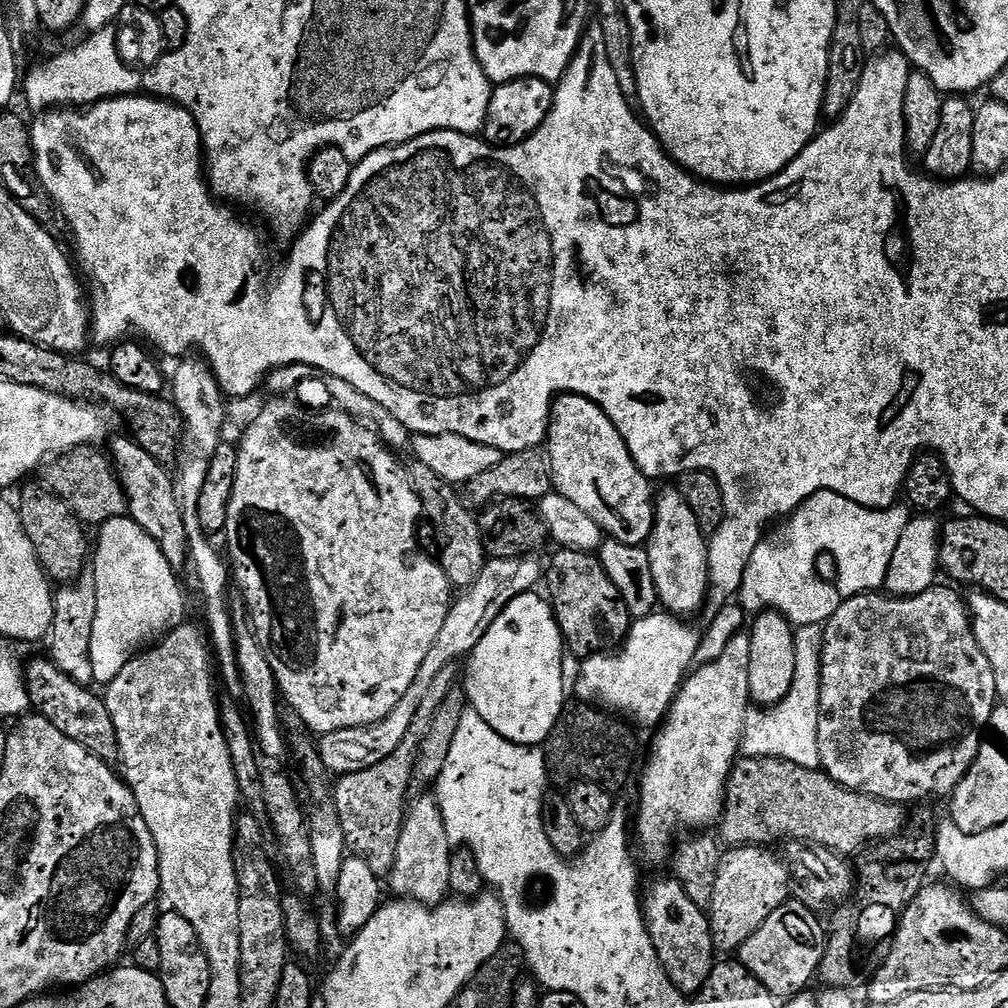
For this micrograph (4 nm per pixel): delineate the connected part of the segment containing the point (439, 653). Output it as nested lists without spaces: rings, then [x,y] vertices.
[[[529,554],[518,558],[489,559],[478,574],[478,578],[469,588],[463,589],[453,599],[452,607],[446,614],[446,622],[442,622],[442,630],[438,630],[438,638],[434,638],[434,646],[430,646],[430,654],[426,654],[426,662],[418,670],[414,682],[410,682],[410,690],[402,694],[398,706],[373,724],[366,726],[350,726],[342,730],[325,732],[319,737],[318,751],[320,762],[325,769],[339,778],[346,774],[358,774],[358,770],[370,770],[370,766],[378,766],[382,758],[390,758],[398,746],[402,746],[402,738],[410,731],[410,722],[414,722],[414,714],[418,714],[418,706],[422,706],[422,698],[430,691],[434,678],[446,669],[455,665],[455,660],[463,661],[482,642],[482,634],[494,626],[494,618],[502,614],[502,610],[514,598],[524,592],[531,592],[542,580],[542,564],[536,561],[535,555]]]

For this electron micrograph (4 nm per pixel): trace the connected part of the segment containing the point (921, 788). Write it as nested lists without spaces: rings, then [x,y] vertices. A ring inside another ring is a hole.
[[[934,586],[930,590],[926,590],[917,596],[894,596],[891,594],[881,594],[880,592],[866,592],[862,596],[849,596],[839,601],[841,604],[837,606],[836,613],[829,618],[828,624],[825,623],[823,625],[824,646],[820,650],[820,717],[818,718],[818,754],[820,755],[820,768],[834,782],[838,782],[842,786],[846,786],[855,792],[861,792],[867,796],[888,800],[891,804],[912,806],[917,802],[928,802],[931,796],[951,797],[953,790],[958,786],[958,782],[962,782],[962,778],[970,770],[970,766],[974,762],[974,758],[980,749],[980,742],[986,735],[986,729],[992,717],[992,711],[998,707],[994,670],[990,670],[990,662],[986,658],[986,654],[982,654],[982,646],[978,646],[978,642],[974,638],[972,618],[968,615],[968,606],[965,597],[963,595],[960,597],[959,594],[955,592],[955,590],[957,591],[955,587],[952,587],[953,589],[940,587],[941,586]]]

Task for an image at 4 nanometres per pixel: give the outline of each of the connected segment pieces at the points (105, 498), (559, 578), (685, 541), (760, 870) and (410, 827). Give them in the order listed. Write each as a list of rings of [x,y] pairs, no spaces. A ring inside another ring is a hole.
[[[96,446],[76,448],[64,456],[55,457],[43,469],[43,487],[62,498],[85,526],[99,526],[119,516],[128,516],[128,499],[116,476],[113,461],[100,451]]]
[[[560,548],[557,553],[557,556],[549,564],[546,564],[546,584],[548,580],[546,596],[552,605],[552,613],[556,615],[560,633],[564,635],[567,651],[571,655],[573,652],[576,658],[599,656],[602,654],[602,644],[608,640],[608,634],[612,628],[606,622],[622,620],[622,618],[629,616],[626,610],[626,602],[622,602],[614,582],[610,582],[606,570],[593,553],[579,552],[573,548]]]
[[[672,486],[664,493],[655,497],[656,517],[652,533],[646,545],[650,558],[650,570],[654,570],[654,586],[656,587],[656,599],[664,604],[669,613],[677,618],[692,618],[699,608],[703,609],[708,594],[708,540],[706,533],[698,526],[698,520],[694,518],[694,510],[686,506],[679,487]]]
[[[764,846],[729,847],[720,857],[718,882],[714,882],[714,894],[710,905],[712,943],[717,949],[735,953],[782,906],[790,896],[788,865]]]
[[[435,795],[417,796],[407,805],[402,834],[398,838],[398,854],[394,858],[390,883],[397,897],[417,900],[435,906],[445,903],[449,895],[450,858],[454,848],[448,842],[442,810]]]

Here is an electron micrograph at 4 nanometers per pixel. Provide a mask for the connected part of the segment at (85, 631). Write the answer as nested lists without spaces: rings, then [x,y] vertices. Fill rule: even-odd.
[[[85,574],[75,582],[68,582],[54,596],[54,618],[46,637],[47,659],[52,661],[66,678],[85,686],[94,681],[94,662],[90,662],[90,634],[94,634],[96,617],[96,580]]]

